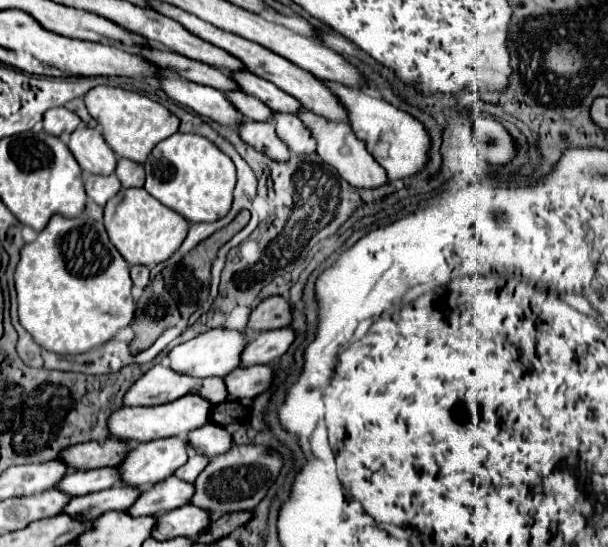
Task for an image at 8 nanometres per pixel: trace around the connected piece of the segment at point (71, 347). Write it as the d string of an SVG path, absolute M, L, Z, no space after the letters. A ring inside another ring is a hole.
M54 215L46 229L42 229L38 233L38 239L32 243L26 243L22 253L20 253L20 263L16 267L16 293L18 293L18 315L20 315L20 323L24 325L24 329L28 329L28 333L32 333L32 337L36 337L36 343L52 353L58 355L76 355L76 353L84 353L90 351L106 341L110 341L118 329L128 327L132 317L134 317L134 309L136 303L132 299L132 279L130 279L130 265L124 261L124 257L118 253L118 249L114 249L114 245L110 243L104 225L100 221L92 221L88 217L74 217L74 219L66 219L62 215Z

